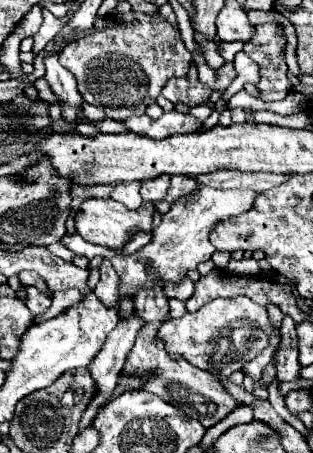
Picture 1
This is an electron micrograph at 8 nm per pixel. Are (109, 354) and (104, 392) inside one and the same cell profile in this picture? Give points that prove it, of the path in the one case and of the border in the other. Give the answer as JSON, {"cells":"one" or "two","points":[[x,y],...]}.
{"cells":"one","points":[[102,377]]}

